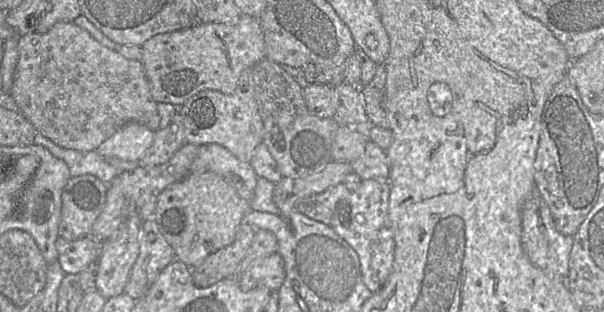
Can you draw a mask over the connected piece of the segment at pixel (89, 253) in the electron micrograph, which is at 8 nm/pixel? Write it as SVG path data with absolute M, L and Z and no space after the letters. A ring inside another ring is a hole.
M91 235L69 241L58 237L56 248L58 261L65 274L79 274L92 262L100 258L103 243L96 241Z

